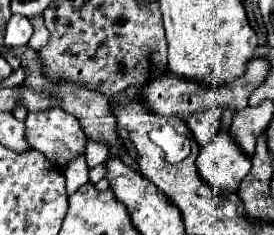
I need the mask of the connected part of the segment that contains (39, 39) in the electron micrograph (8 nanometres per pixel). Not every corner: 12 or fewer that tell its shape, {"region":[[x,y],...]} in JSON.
{"region":[[31,21],[35,27],[29,47],[39,49],[49,43],[49,31],[41,21]]}

